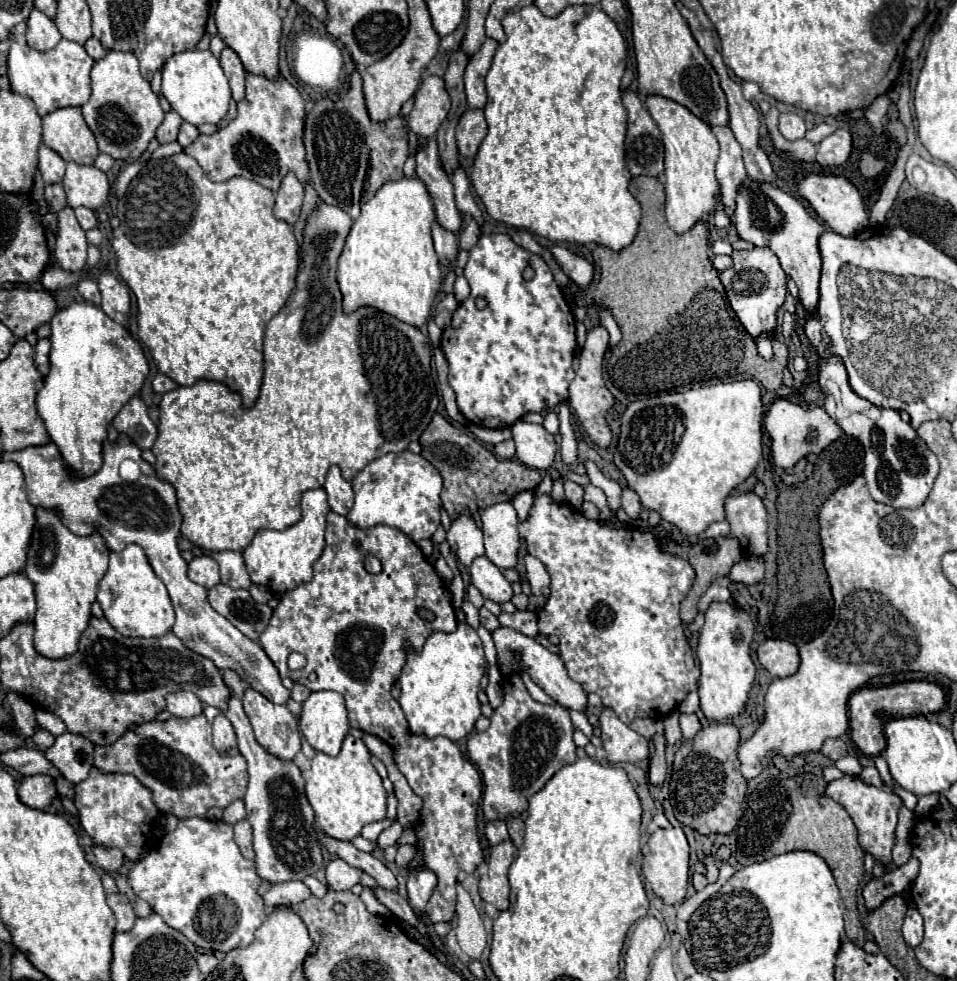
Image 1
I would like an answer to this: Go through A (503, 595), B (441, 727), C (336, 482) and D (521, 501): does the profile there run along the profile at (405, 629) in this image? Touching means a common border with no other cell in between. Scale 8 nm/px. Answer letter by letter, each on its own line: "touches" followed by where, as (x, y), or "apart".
A: apart
B: touches (422, 732)
C: touches (337, 513)
D: apart

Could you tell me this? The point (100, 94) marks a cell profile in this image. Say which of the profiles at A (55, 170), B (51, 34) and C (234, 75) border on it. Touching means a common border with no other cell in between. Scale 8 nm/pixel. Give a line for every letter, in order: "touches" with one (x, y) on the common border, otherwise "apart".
A: apart
B: apart
C: apart

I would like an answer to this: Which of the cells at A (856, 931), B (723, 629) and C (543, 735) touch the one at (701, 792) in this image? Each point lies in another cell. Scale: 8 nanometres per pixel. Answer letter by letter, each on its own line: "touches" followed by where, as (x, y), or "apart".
A: touches (740, 818)
B: touches (721, 721)
C: apart

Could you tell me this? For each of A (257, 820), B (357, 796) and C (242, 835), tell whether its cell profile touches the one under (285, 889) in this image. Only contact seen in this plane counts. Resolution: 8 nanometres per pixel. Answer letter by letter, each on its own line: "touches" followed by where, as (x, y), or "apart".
A: touches (284, 882)
B: apart
C: apart

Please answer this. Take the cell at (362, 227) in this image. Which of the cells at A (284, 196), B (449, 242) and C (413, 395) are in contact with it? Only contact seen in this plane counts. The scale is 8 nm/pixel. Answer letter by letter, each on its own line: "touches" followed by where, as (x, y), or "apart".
A: apart
B: touches (433, 245)
C: touches (365, 305)

